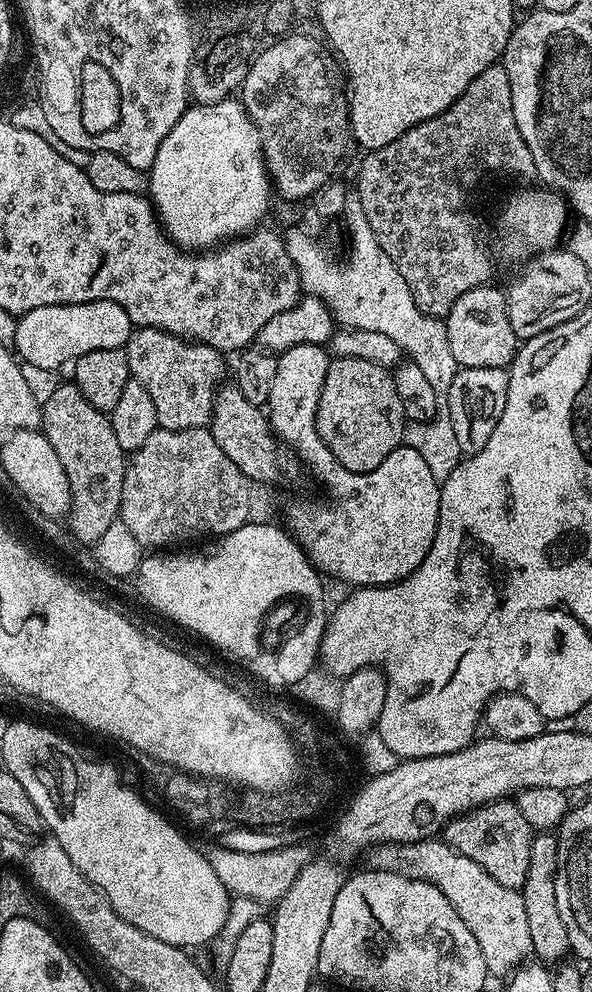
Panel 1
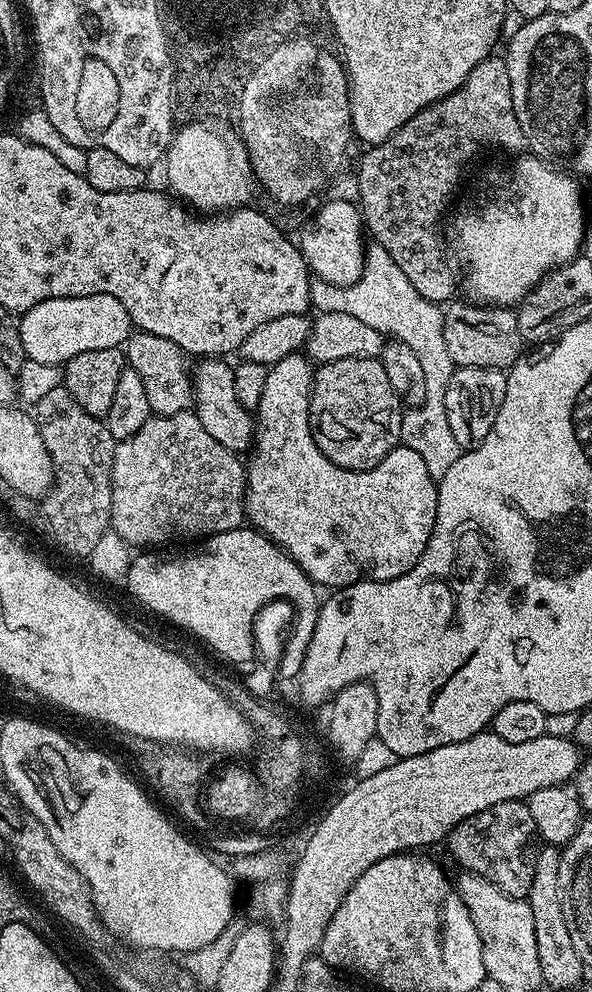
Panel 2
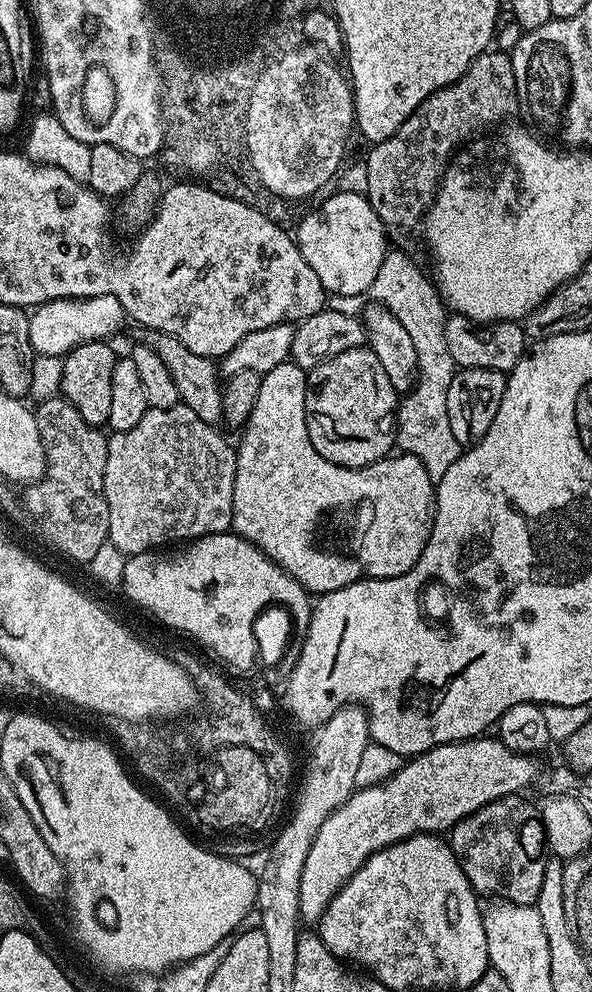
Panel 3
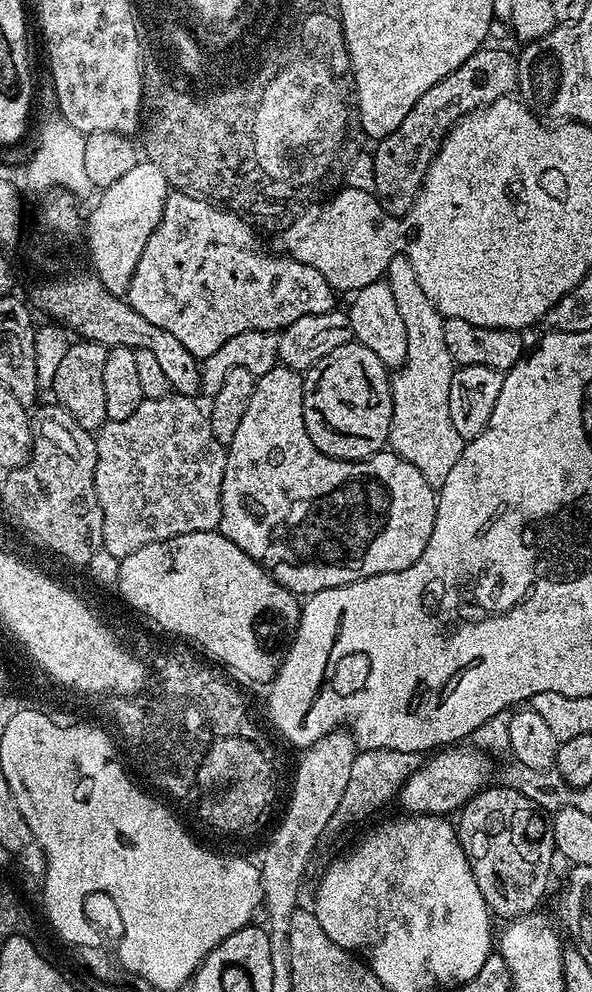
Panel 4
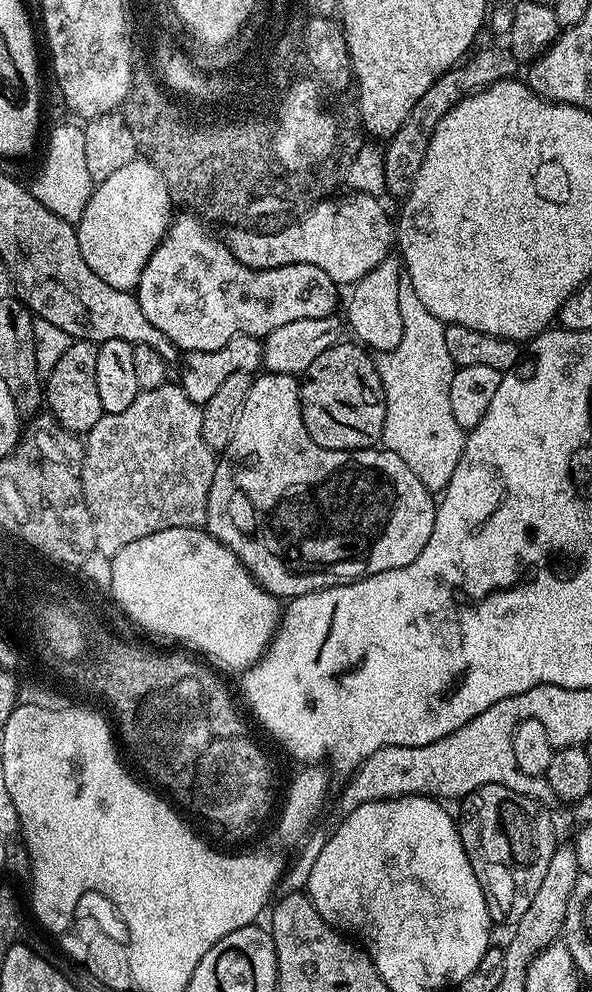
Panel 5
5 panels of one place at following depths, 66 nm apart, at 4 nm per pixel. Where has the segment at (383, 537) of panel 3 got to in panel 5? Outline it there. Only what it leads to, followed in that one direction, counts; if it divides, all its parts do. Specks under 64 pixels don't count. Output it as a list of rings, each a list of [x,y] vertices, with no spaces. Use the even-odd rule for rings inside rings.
[[[265,371],[257,375],[250,386],[250,394],[246,394],[244,409],[238,414],[234,434],[230,434],[230,442],[222,449],[222,459],[214,470],[214,482],[210,482],[210,498],[208,499],[208,522],[206,530],[222,546],[236,555],[238,562],[246,566],[246,570],[256,581],[265,588],[271,596],[291,598],[305,596],[323,588],[333,588],[339,584],[352,584],[365,576],[382,574],[386,570],[398,570],[410,566],[414,558],[422,554],[422,546],[430,538],[430,530],[434,530],[437,501],[422,482],[418,482],[418,474],[398,458],[398,454],[389,452],[380,446],[362,449],[324,449],[318,446],[307,433],[300,413],[300,383],[301,381],[290,374],[278,374]]]

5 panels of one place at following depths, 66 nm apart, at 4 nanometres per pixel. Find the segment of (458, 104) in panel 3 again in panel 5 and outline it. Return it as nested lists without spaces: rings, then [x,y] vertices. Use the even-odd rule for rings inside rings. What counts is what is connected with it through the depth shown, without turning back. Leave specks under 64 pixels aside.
[[[500,46],[484,48],[481,52],[475,51],[456,67],[438,77],[434,86],[430,86],[430,90],[426,90],[426,94],[422,94],[422,98],[414,102],[414,110],[406,114],[406,122],[402,122],[402,126],[398,126],[395,134],[383,145],[386,166],[384,187],[387,194],[400,196],[399,198],[407,197],[408,191],[414,186],[414,178],[418,178],[418,170],[422,170],[422,158],[426,158],[426,146],[430,146],[430,138],[434,138],[438,122],[442,122],[444,115],[454,105],[467,96],[488,88],[494,82],[515,77],[516,68],[518,69],[518,61],[514,54],[507,46]]]

